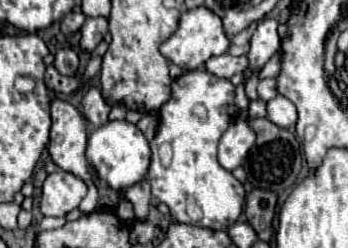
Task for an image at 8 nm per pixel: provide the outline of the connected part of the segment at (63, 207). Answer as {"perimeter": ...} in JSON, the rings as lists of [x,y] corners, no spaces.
{"perimeter":[[[68,171],[50,173],[42,187],[40,209],[46,217],[66,217],[86,195],[86,183]]]}

